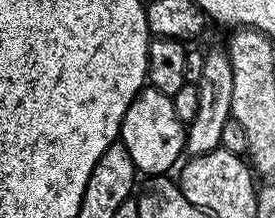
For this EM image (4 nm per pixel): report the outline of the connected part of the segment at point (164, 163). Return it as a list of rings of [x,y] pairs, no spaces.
[[[149,84],[144,85],[121,120],[118,141],[125,144],[125,152],[129,152],[129,160],[133,160],[140,175],[163,176],[171,172],[167,170],[174,171],[185,154],[187,131],[177,116],[177,108],[173,108],[173,98],[165,96],[165,92],[157,92],[157,88]]]

